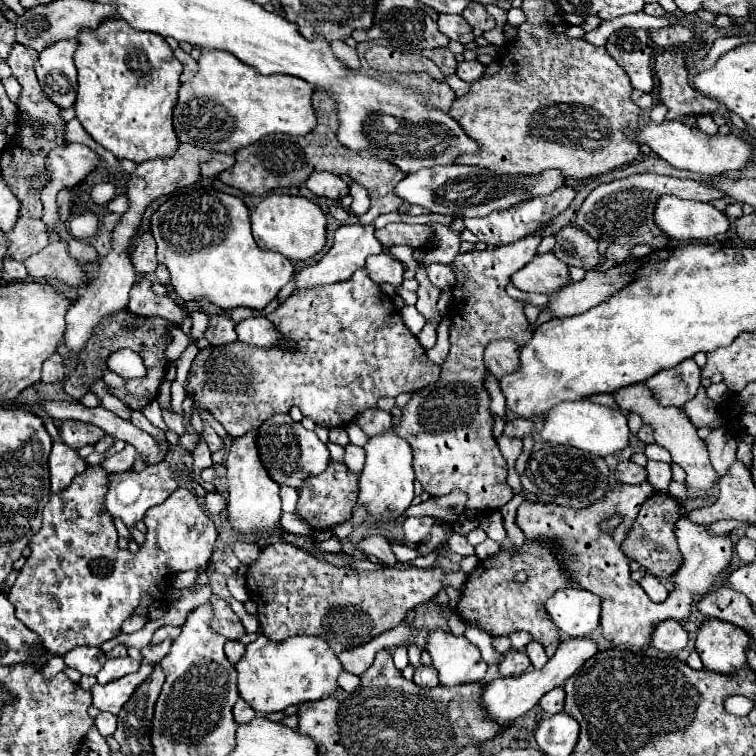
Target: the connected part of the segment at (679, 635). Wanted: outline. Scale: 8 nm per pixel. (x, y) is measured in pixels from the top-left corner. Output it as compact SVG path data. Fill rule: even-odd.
M665 620L665 622L657 624L653 638L651 638L651 644L657 650L667 652L667 654L679 654L681 650L685 650L687 642L689 642L689 636L687 636L685 628L675 620Z

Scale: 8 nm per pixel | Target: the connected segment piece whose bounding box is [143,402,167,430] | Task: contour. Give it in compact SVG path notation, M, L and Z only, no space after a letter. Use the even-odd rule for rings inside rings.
M151 402L151 404L143 410L143 414L145 414L145 418L147 418L153 426L157 426L157 428L161 428L161 430L167 430L167 426L163 424L163 418L161 418L159 402Z

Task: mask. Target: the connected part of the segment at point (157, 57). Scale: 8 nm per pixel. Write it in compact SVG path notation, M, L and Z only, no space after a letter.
M105 20L97 30L83 30L79 34L79 48L75 52L75 66L79 72L77 100L73 104L75 116L87 134L99 142L105 150L113 152L119 160L131 160L135 164L173 156L179 140L173 132L173 106L177 102L181 86L181 62L173 56L173 50L163 36L153 32L133 30L125 20Z

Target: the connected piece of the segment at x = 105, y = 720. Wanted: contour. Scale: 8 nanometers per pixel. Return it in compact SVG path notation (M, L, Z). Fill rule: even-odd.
M99 712L99 716L95 718L95 726L97 726L97 730L101 732L103 738L113 736L113 732L117 728L117 716L111 714L111 712Z

